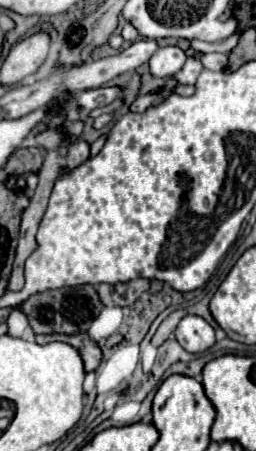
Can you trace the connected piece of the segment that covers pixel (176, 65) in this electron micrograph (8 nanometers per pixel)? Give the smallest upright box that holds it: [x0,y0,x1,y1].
[148,47,186,79]

